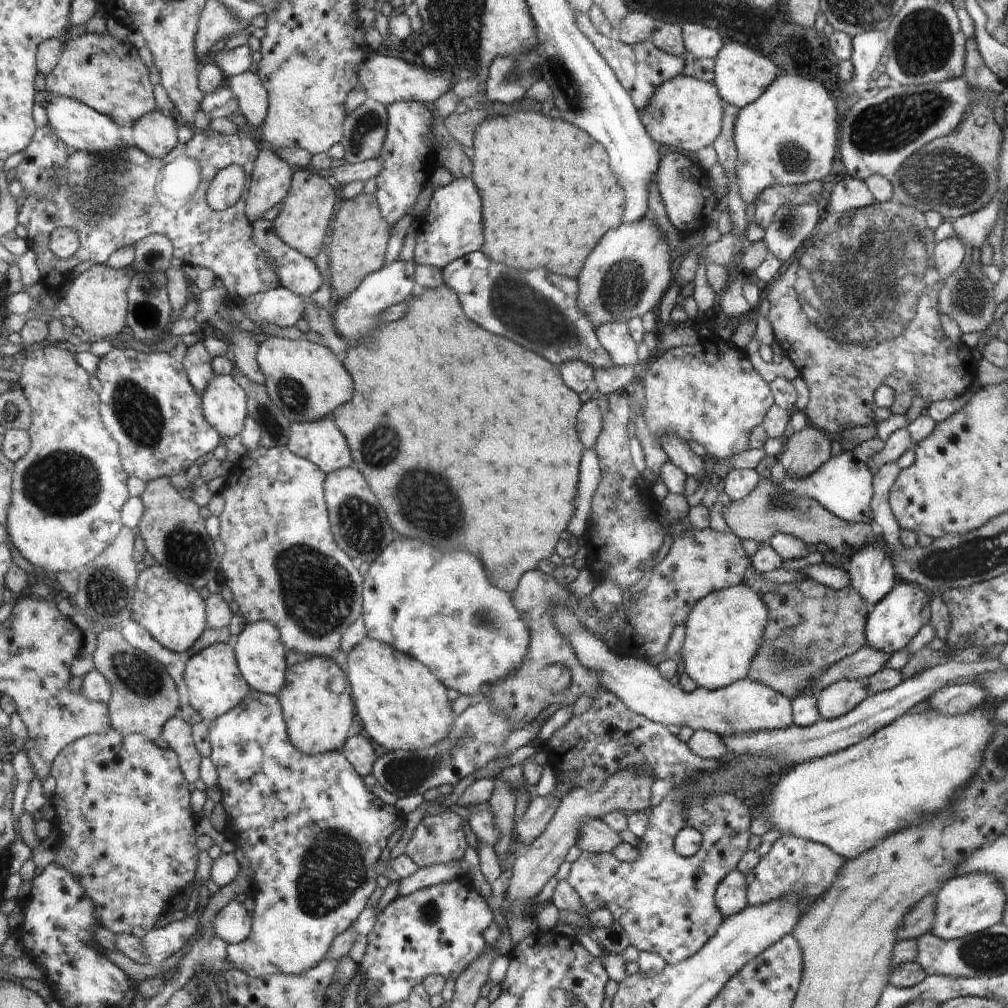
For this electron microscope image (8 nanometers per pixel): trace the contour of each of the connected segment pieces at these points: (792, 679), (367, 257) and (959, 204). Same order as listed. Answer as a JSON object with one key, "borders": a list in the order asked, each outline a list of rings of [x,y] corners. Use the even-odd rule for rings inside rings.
{"borders":[[[[808,578],[799,583],[782,583],[773,593],[759,594],[767,604],[769,618],[762,635],[764,641],[752,660],[748,676],[751,681],[769,686],[788,698],[796,697],[808,693],[826,669],[865,645],[865,626],[871,607],[851,586],[834,589]],[[793,626],[794,630],[802,630],[806,650],[799,650],[788,637],[781,636],[783,630]]],[[[362,193],[343,201],[333,218],[327,244],[328,276],[335,300],[345,299],[358,288],[364,278],[384,266],[384,252],[390,240],[390,225],[380,214],[375,195]]],[[[970,37],[966,41],[966,70],[963,77],[974,88],[973,102],[970,104],[970,109],[966,110],[964,120],[946,138],[938,138],[938,142],[930,142],[930,146],[926,146],[926,150],[918,150],[918,154],[906,158],[901,168],[893,174],[894,178],[890,180],[894,186],[892,201],[922,210],[923,213],[926,213],[926,210],[936,210],[944,220],[951,222],[954,219],[975,213],[991,202],[991,198],[997,191],[997,166],[1003,139],[1002,130],[994,119],[994,103],[991,99],[996,99],[1005,86],[986,66],[974,37]]]]}

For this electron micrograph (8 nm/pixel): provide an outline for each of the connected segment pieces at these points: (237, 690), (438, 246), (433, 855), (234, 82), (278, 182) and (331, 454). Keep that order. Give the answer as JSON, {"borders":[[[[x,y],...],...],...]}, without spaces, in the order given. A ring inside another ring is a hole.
{"borders":[[[[218,643],[194,655],[187,661],[185,677],[189,686],[189,700],[204,720],[217,720],[229,713],[234,706],[240,705],[251,688],[245,678],[240,676],[240,667],[236,666],[237,656],[234,656],[234,643]]],[[[471,177],[454,179],[452,183],[437,188],[429,201],[428,208],[418,208],[418,214],[411,214],[416,224],[422,223],[414,247],[413,261],[415,263],[443,269],[458,257],[466,256],[472,251],[481,250],[484,242],[482,206],[480,206],[478,189],[474,186]]],[[[448,811],[424,817],[414,830],[405,854],[419,869],[462,859],[466,846],[460,816]]],[[[248,70],[233,76],[228,84],[237,98],[238,113],[246,118],[249,128],[255,130],[258,126],[262,126],[268,114],[269,93],[261,77]]],[[[262,149],[245,198],[245,214],[251,223],[261,220],[264,212],[285,200],[292,188],[293,171],[289,163],[274,151]]],[[[332,418],[314,422],[293,422],[287,447],[309,459],[326,475],[354,465],[352,450]]]]}

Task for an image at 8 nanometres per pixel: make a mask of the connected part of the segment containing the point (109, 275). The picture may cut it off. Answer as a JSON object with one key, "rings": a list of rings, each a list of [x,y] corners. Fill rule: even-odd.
{"rings":[[[97,263],[72,281],[64,298],[70,305],[70,315],[77,321],[78,326],[97,340],[109,340],[114,334],[120,334],[128,325],[131,303],[129,290],[136,274],[137,271],[133,274],[129,269],[115,269],[110,265]]]}

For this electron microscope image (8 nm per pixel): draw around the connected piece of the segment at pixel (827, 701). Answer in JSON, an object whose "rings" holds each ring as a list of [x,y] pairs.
{"rings":[[[844,679],[827,686],[817,697],[820,719],[834,720],[849,713],[869,696],[865,681]]]}

